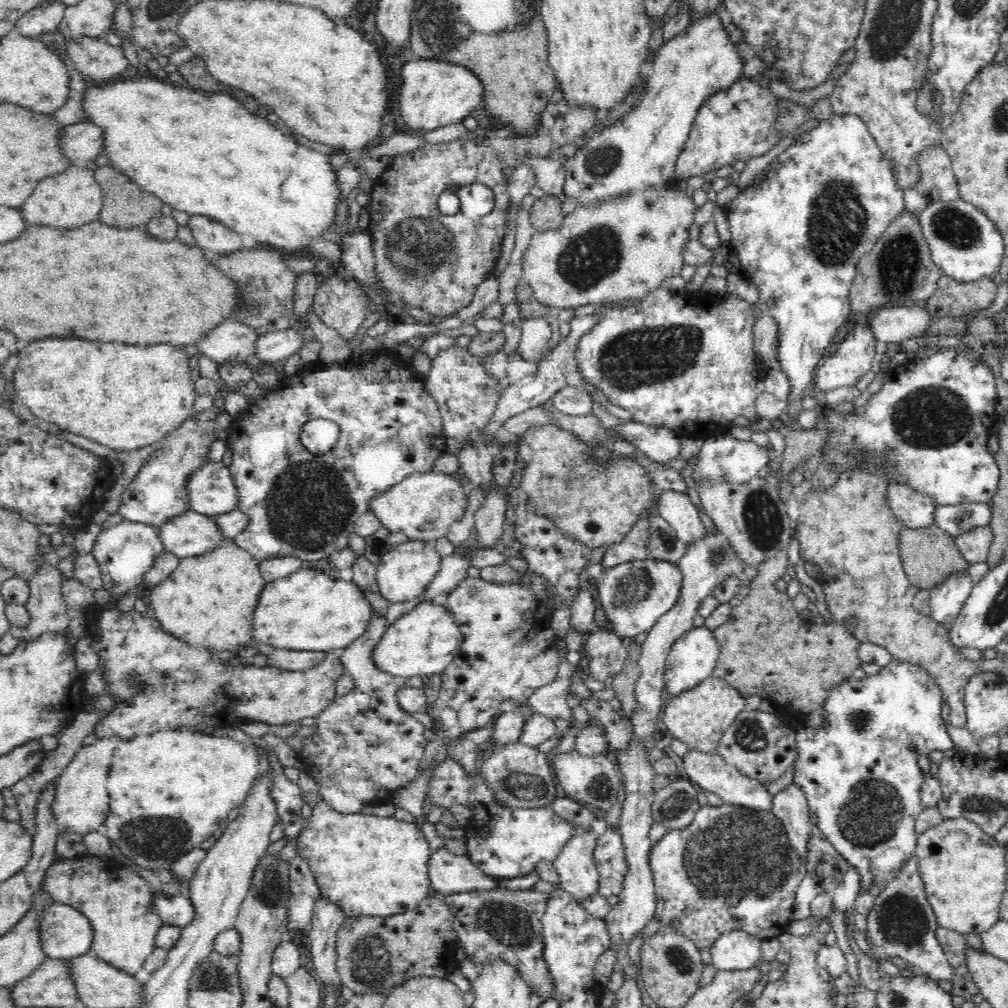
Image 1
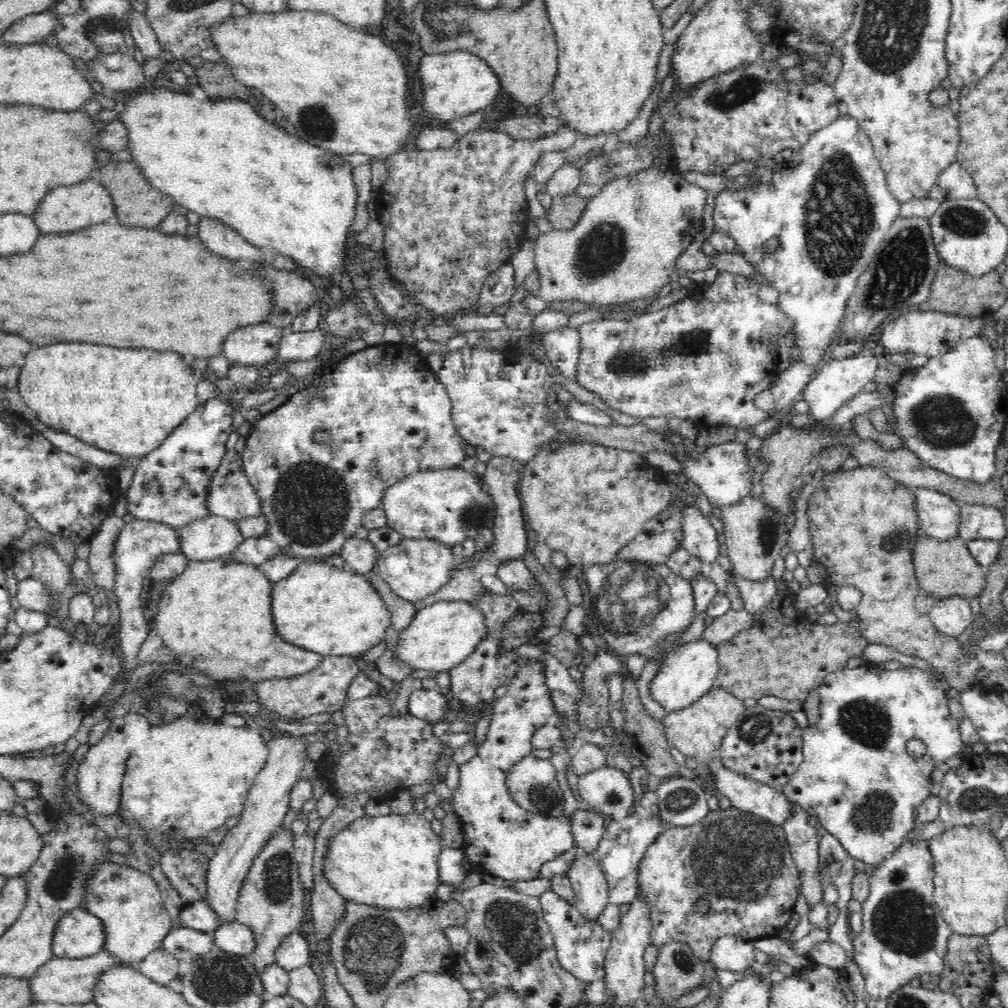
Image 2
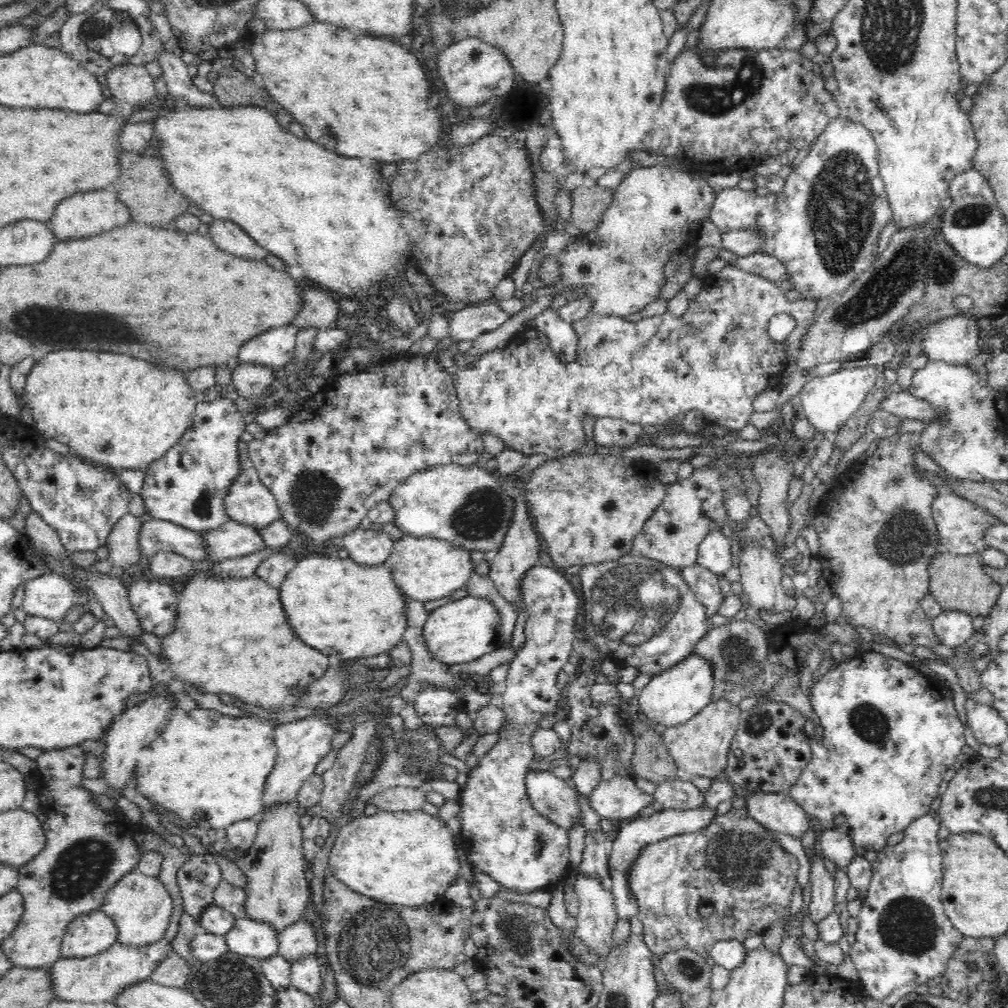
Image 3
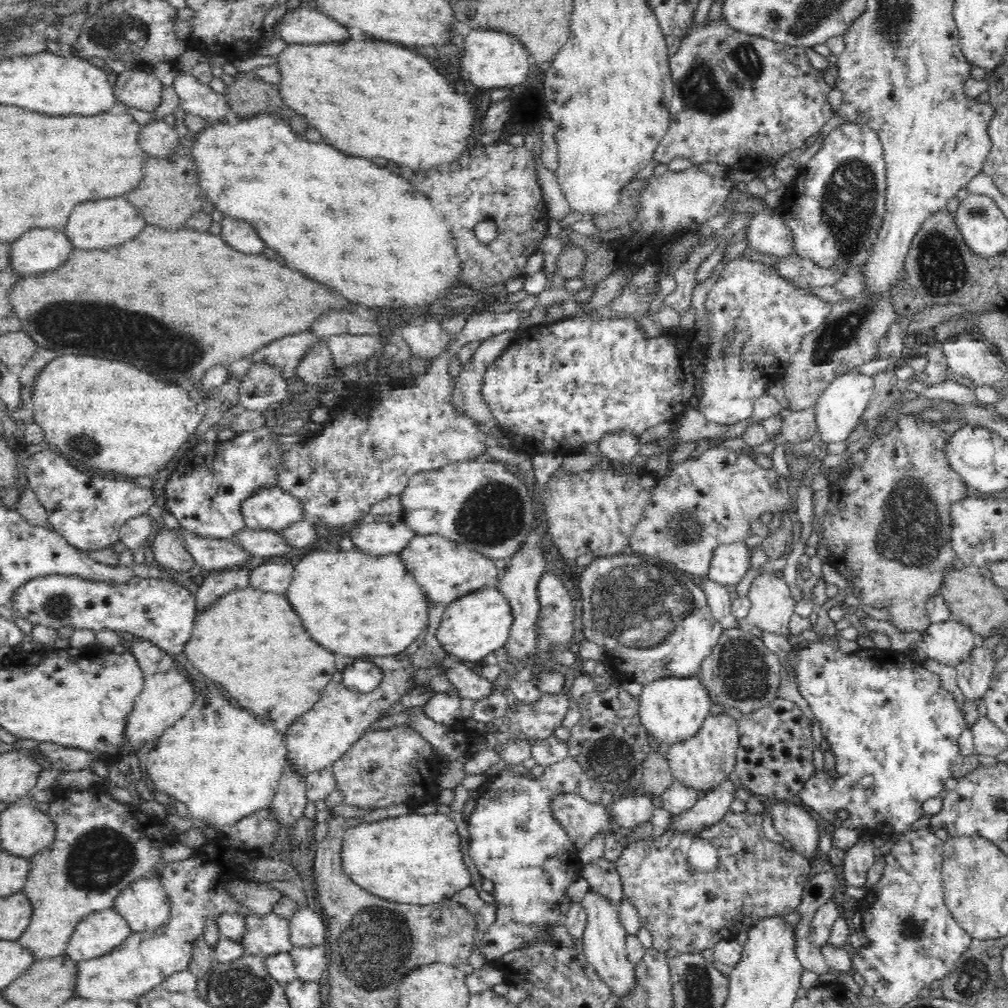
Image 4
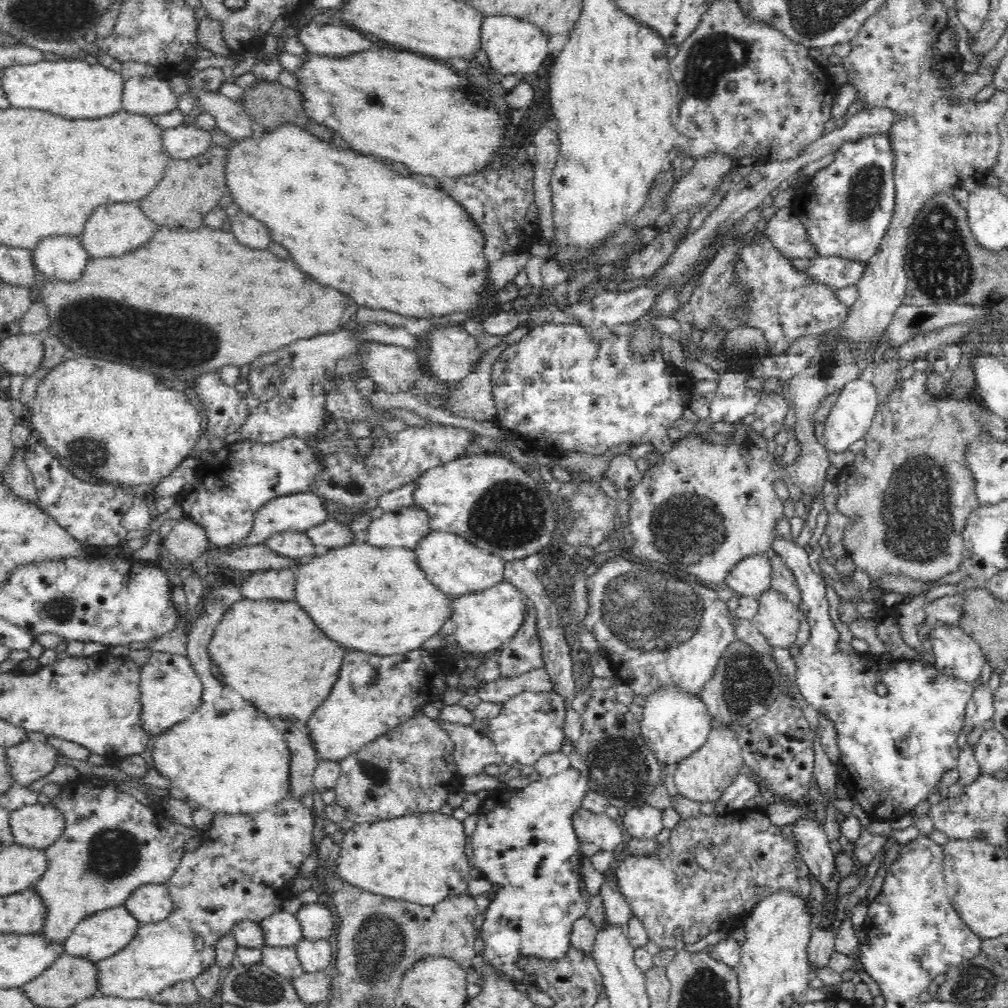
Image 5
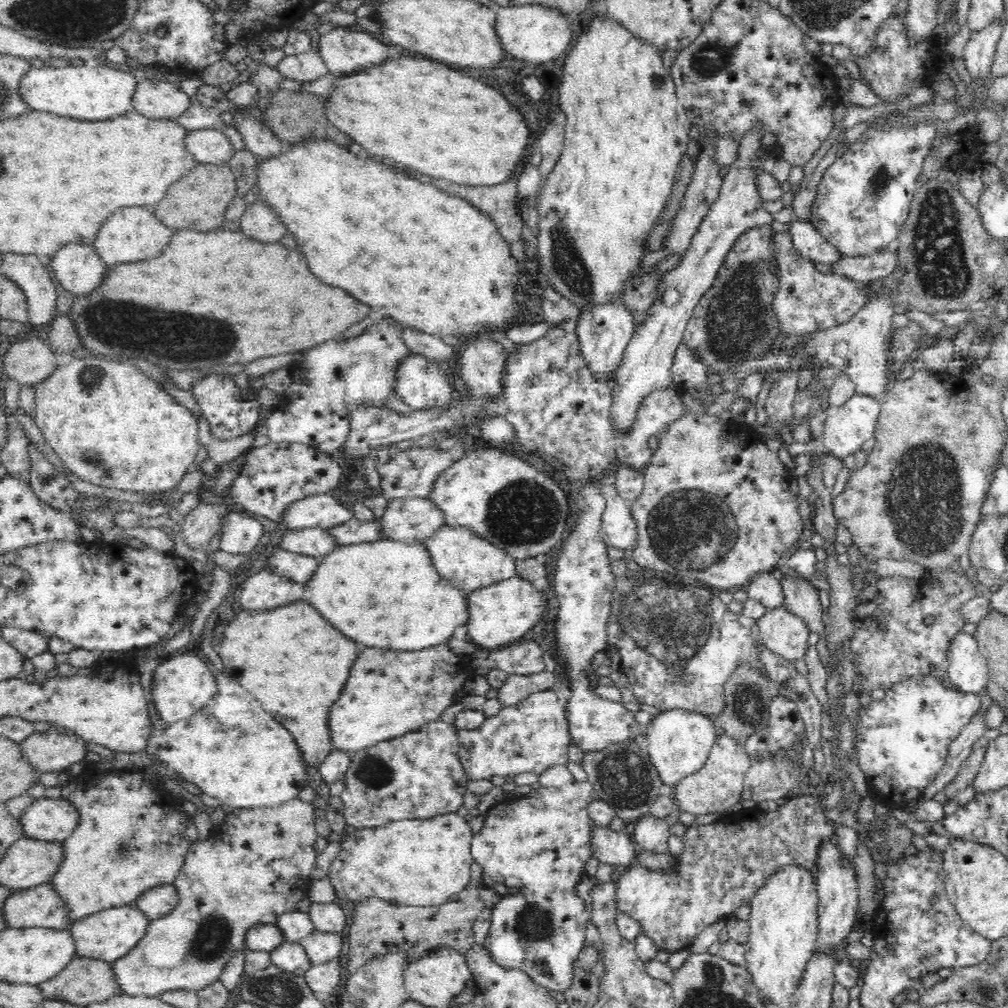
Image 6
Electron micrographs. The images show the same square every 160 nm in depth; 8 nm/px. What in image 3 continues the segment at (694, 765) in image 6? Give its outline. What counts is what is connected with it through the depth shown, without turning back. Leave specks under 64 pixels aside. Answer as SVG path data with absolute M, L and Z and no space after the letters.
M694 654L684 662L652 677L639 696L636 696L632 706L650 720L650 725L660 724L666 728L682 726L711 704L715 684L711 666L702 657Z

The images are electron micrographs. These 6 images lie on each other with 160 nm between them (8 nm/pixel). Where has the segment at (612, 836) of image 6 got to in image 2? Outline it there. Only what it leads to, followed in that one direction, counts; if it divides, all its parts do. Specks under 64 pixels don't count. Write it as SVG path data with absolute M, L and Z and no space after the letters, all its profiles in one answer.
M530 754L520 760L508 774L508 785L512 797L526 810L549 818L560 818L564 815L564 790L567 788L558 783L550 759Z

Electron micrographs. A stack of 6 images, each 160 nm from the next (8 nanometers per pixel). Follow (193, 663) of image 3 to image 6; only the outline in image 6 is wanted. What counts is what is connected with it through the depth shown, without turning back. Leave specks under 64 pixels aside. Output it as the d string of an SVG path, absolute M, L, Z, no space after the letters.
M301 599L266 613L241 610L226 625L218 654L223 662L222 672L234 678L234 682L242 684L246 690L258 694L258 700L266 706L266 710L270 710L278 722L290 726L290 732L294 738L298 738L300 749L304 752L308 769L320 765L332 752L330 708L339 702L338 698L350 678L350 670L362 654L358 644L334 628L317 608Z

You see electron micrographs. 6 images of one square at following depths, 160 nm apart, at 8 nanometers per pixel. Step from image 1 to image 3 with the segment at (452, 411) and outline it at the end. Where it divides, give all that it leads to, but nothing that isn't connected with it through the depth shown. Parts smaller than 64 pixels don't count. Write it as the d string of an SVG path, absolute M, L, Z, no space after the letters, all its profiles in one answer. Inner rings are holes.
M726 263L725 267L716 274L701 277L701 288L696 298L689 300L689 306L680 317L666 311L664 314L651 316L646 320L639 320L636 322L624 320L622 317L603 315L598 313L590 313L584 318L578 319L572 323L573 329L577 334L577 353L572 362L566 362L560 359L560 355L552 352L548 335L538 328L527 325L526 329L510 342L506 348L502 350L492 350L488 354L484 354L475 368L466 370L465 372L457 372L453 374L454 386L460 399L460 410L462 417L472 425L472 429L480 431L484 434L486 431L496 433L498 437L502 437L505 447L510 447L516 451L524 453L526 456L531 457L534 454L543 454L550 459L558 459L570 455L574 451L581 449L585 443L586 438L583 434L583 424L586 416L594 416L596 418L620 418L626 422L638 424L640 426L654 426L657 427L670 421L678 414L686 414L690 410L700 410L704 416L704 420L710 423L718 423L728 427L728 430L740 431L744 426L748 425L748 419L754 412L753 402L754 397L761 393L763 390L770 388L779 388L783 383L784 372L788 366L788 356L792 356L794 352L798 352L800 342L803 341L808 328L814 324L816 320L816 312L818 312L818 301L814 299L802 298L800 300L788 300L786 296L786 289L780 288L776 282L762 277L754 273L748 273L738 267L738 263ZM776 314L790 314L796 325L793 331L787 336L783 342L775 342L770 339L768 335L768 324L772 320L772 316Z

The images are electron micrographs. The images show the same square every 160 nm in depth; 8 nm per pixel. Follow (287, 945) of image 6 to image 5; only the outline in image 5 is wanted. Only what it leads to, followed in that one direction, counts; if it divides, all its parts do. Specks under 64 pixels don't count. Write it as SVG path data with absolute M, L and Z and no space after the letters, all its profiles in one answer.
M266 945L261 951L261 963L272 968L276 974L293 979L305 973L295 947Z

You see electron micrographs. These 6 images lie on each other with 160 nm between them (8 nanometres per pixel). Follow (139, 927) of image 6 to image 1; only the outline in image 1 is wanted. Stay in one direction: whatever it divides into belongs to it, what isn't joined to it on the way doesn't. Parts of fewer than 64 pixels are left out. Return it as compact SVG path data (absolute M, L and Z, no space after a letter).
M55 903L42 914L40 939L48 957L68 961L93 953L94 929L82 911Z

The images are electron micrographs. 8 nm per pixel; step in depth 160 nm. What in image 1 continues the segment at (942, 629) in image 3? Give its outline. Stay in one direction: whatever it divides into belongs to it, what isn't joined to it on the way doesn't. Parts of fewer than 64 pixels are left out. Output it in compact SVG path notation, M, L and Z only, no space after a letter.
M953 575L944 585L931 591L931 619L938 624L954 624L973 592L970 575Z

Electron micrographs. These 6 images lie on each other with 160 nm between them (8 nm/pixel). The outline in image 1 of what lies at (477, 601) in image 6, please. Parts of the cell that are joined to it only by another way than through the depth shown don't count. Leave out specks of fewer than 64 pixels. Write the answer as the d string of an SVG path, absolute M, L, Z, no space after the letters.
M431 600L420 601L416 607L392 623L384 634L379 646L374 650L374 659L378 667L386 673L400 676L441 674L458 657L466 643L457 616L442 604Z

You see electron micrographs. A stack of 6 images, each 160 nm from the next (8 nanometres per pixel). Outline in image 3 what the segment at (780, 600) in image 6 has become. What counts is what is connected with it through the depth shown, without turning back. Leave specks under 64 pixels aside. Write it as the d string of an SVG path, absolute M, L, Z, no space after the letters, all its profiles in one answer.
M712 530L698 548L698 562L704 569L710 570L718 577L724 577L726 571L732 568L732 538L725 531Z

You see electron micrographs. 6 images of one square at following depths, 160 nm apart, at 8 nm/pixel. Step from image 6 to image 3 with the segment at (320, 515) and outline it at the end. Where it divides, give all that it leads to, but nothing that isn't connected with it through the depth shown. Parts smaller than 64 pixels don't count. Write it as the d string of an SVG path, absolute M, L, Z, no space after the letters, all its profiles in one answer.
M247 438L239 443L244 472L230 486L226 496L226 511L234 521L257 529L266 528L282 519L282 510L276 495L260 481L258 471L251 466L247 443Z

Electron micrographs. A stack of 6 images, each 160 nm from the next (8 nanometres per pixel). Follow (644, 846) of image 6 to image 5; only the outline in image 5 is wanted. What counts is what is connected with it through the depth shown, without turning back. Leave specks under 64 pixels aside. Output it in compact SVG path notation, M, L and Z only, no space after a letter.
M644 804L638 808L632 808L626 812L621 826L634 838L646 838L656 840L662 832L662 811Z

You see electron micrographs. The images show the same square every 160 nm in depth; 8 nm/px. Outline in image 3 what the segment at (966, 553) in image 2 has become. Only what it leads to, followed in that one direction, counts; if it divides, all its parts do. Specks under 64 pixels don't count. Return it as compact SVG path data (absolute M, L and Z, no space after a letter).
M942 550L934 556L931 572L931 596L942 606L944 611L964 613L972 618L987 618L997 606L1004 586L997 584L986 575L983 563L978 554L971 556L954 556Z

